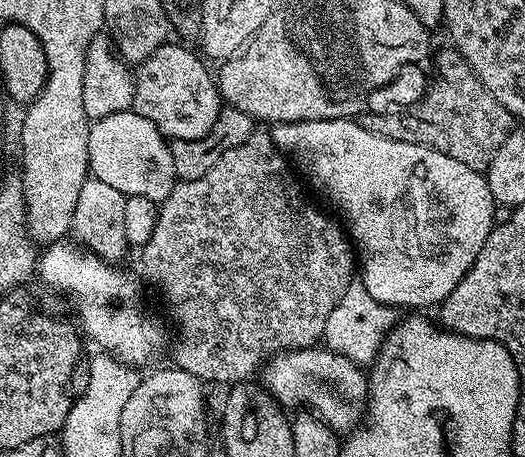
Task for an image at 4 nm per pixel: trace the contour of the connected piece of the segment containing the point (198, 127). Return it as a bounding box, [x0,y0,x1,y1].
[132,43,223,141]

